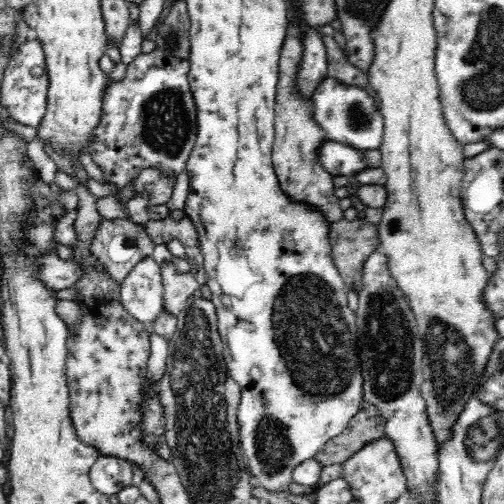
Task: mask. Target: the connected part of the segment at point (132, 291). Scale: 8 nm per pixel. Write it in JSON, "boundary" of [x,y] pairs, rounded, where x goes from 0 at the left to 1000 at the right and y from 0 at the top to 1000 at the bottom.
{"boundary":[[[300,510],[286,512],[240,560],[246,611],[274,635],[296,663],[306,639],[325,619],[325,569],[319,528]]]}

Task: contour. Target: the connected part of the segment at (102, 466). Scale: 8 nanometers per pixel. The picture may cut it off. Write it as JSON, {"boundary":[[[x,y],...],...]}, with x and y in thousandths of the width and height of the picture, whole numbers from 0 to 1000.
{"boundary":[[[200,903],[183,923],[177,946],[187,968],[208,982],[236,978],[262,960],[262,925],[242,909]]]}

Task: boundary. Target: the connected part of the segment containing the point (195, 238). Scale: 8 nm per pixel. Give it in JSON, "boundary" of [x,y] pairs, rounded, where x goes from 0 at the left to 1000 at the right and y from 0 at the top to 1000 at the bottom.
{"boundary":[[[341,431],[296,438],[286,446],[288,458],[306,480],[306,486],[331,484],[339,474],[351,474],[361,482],[371,506],[391,522],[393,538],[385,544],[393,565],[403,567],[411,558],[405,528],[405,508],[399,504],[395,468],[385,444],[369,431],[347,437]]]}

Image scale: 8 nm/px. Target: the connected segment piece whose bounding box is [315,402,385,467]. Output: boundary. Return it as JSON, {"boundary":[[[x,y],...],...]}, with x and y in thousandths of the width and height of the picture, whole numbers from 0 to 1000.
{"boundary":[[[722,798],[696,837],[671,865],[657,869],[635,893],[625,913],[643,927],[679,923],[710,897],[722,881],[764,863],[764,829],[748,806]]]}

